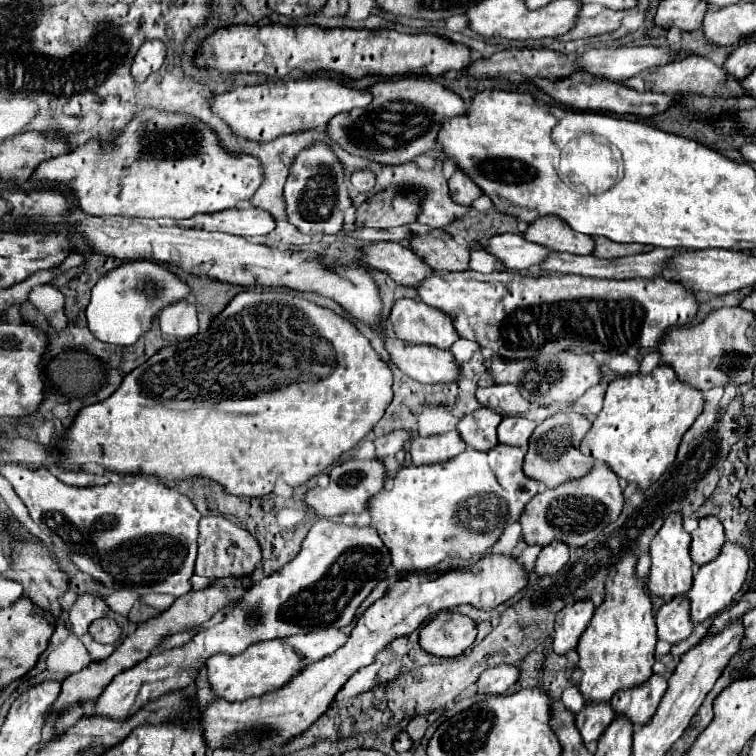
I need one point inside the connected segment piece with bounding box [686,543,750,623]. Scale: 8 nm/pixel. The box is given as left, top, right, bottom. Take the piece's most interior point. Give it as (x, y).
(715, 588)

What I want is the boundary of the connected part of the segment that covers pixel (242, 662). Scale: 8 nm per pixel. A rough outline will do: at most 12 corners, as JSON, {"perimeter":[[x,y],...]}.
{"perimeter":[[280,639],[206,661],[214,697],[244,701],[290,681],[300,655]]}

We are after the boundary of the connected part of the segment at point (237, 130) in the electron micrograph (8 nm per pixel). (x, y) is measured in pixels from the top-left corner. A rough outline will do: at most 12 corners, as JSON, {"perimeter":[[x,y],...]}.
{"perimeter":[[312,75],[212,97],[236,137],[268,143],[364,109],[372,95]]}

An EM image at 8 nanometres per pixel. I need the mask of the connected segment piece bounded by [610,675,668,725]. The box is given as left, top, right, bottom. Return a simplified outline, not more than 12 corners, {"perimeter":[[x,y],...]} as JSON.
{"perimeter":[[652,675],[638,689],[616,693],[610,705],[616,717],[634,725],[648,723],[668,689]]}

